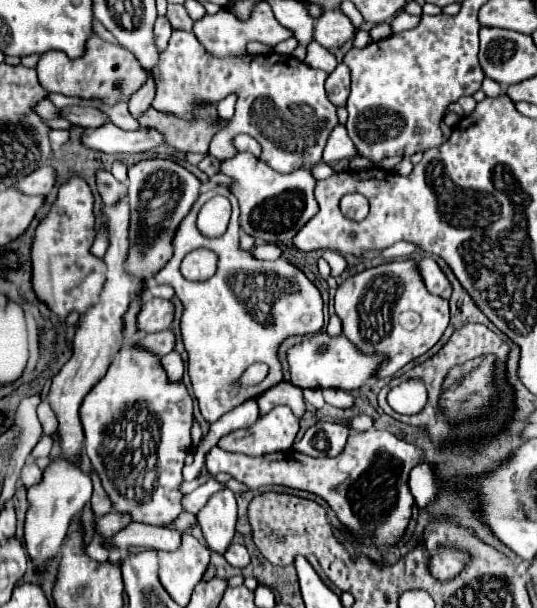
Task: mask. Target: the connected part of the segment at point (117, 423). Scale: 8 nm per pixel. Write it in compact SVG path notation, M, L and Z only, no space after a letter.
M136 294L124 314L122 348L114 354L108 372L98 380L98 384L86 394L80 406L80 420L86 434L86 456L90 458L96 474L108 492L114 510L130 512L134 522L144 524L172 524L182 512L182 494L178 490L182 482L184 458L190 454L192 436L190 428L194 422L194 400L188 394L184 382L170 382L168 374L154 352L148 352L136 344L138 328L136 316L142 308L142 296Z

